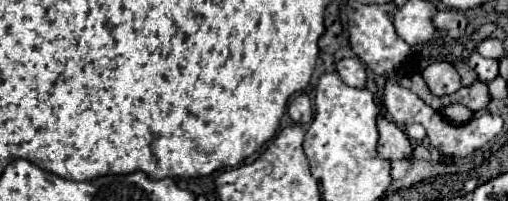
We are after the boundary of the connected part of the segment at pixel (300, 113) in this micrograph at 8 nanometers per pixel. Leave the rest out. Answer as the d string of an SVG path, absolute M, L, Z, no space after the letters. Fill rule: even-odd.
M297 96L289 104L289 116L295 124L307 124L313 120L313 106L307 96Z

